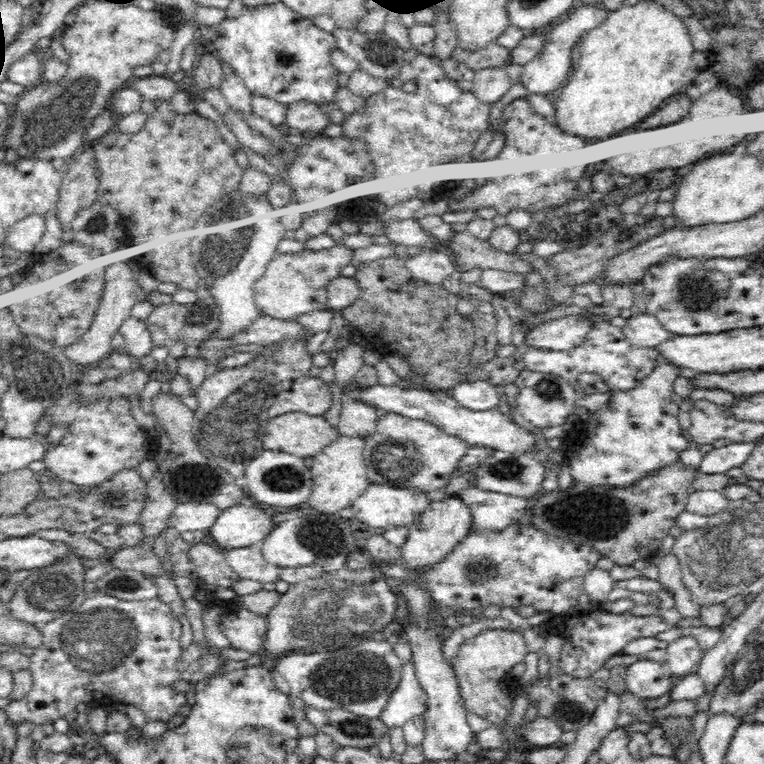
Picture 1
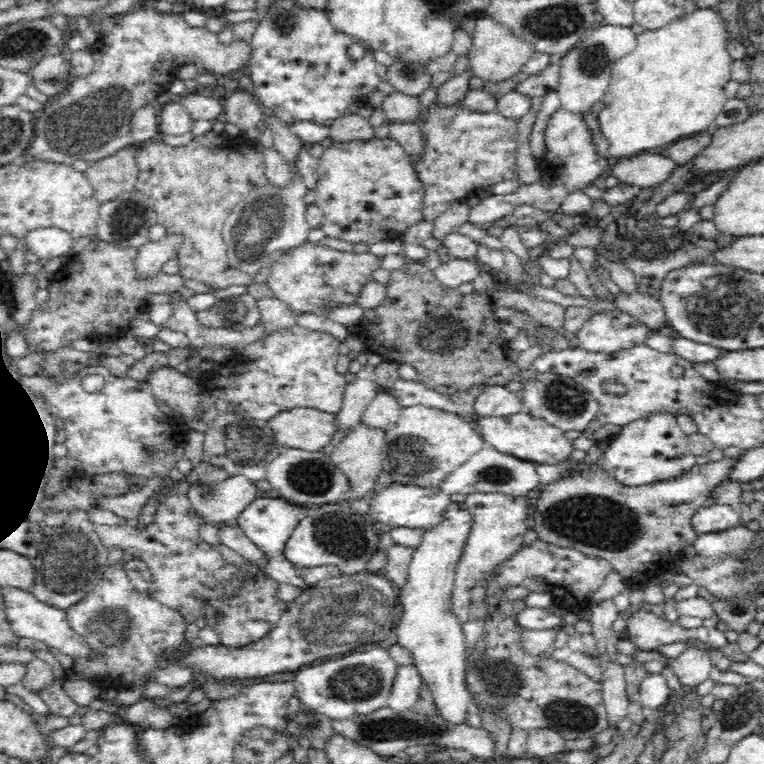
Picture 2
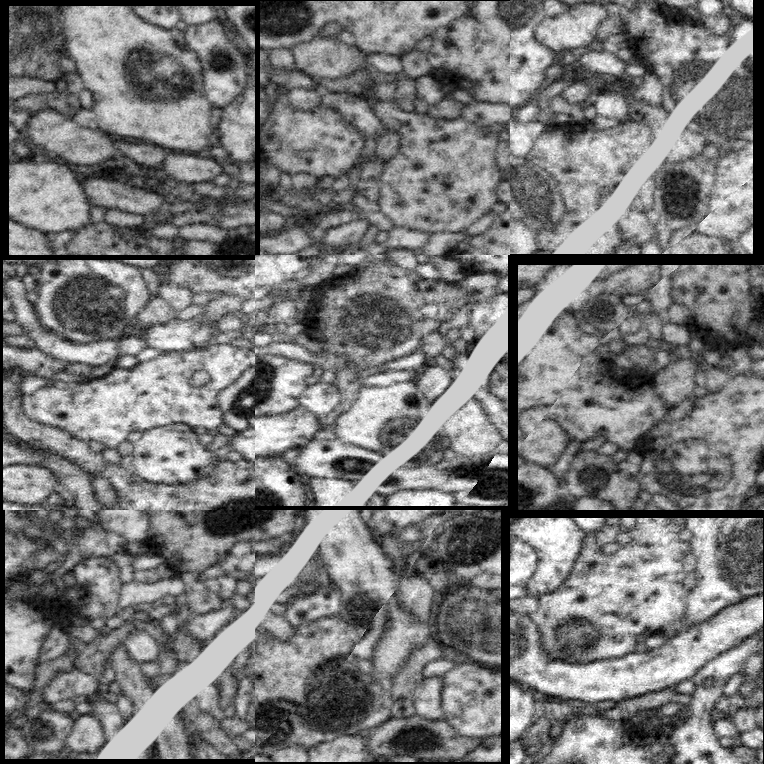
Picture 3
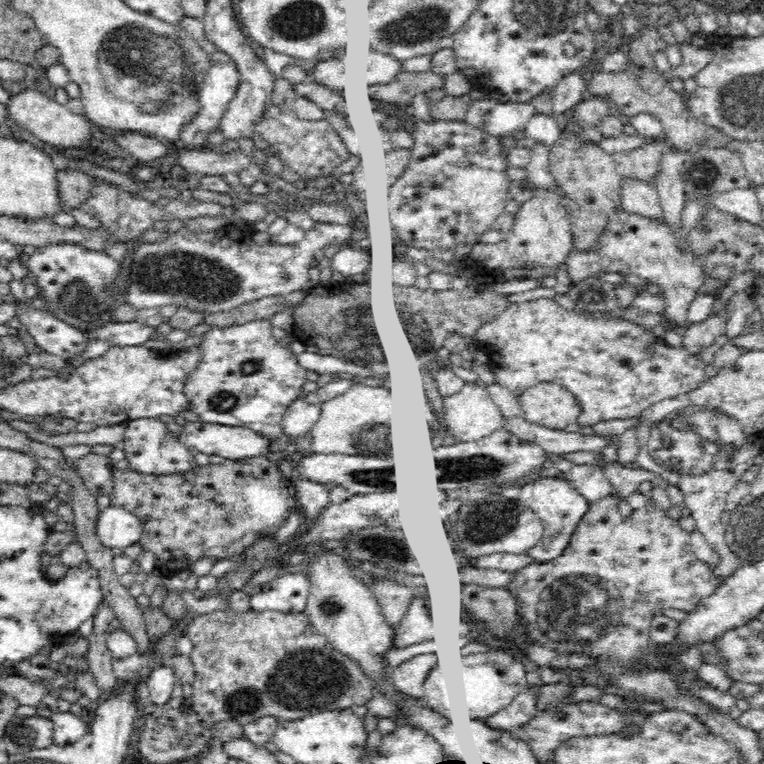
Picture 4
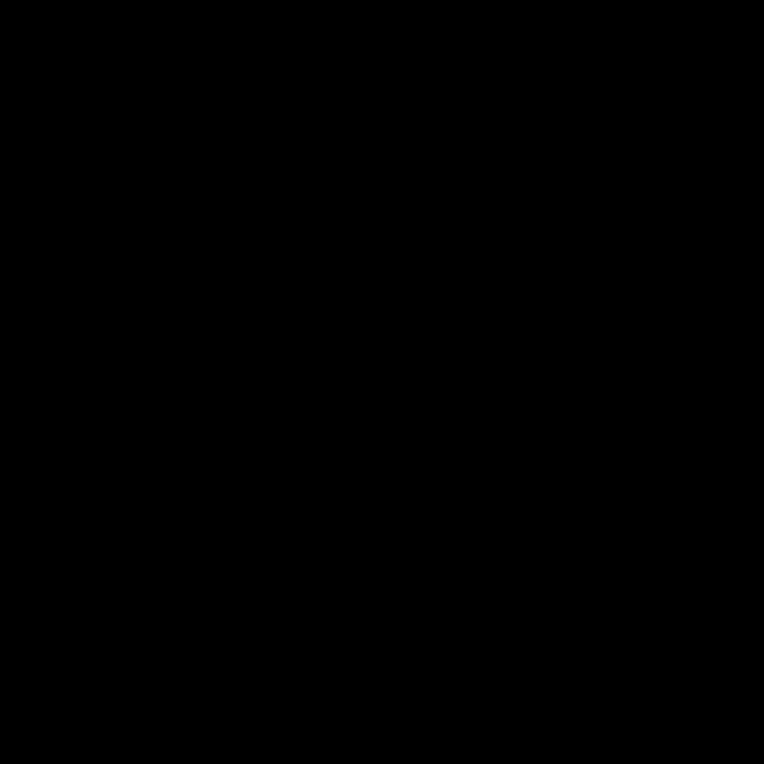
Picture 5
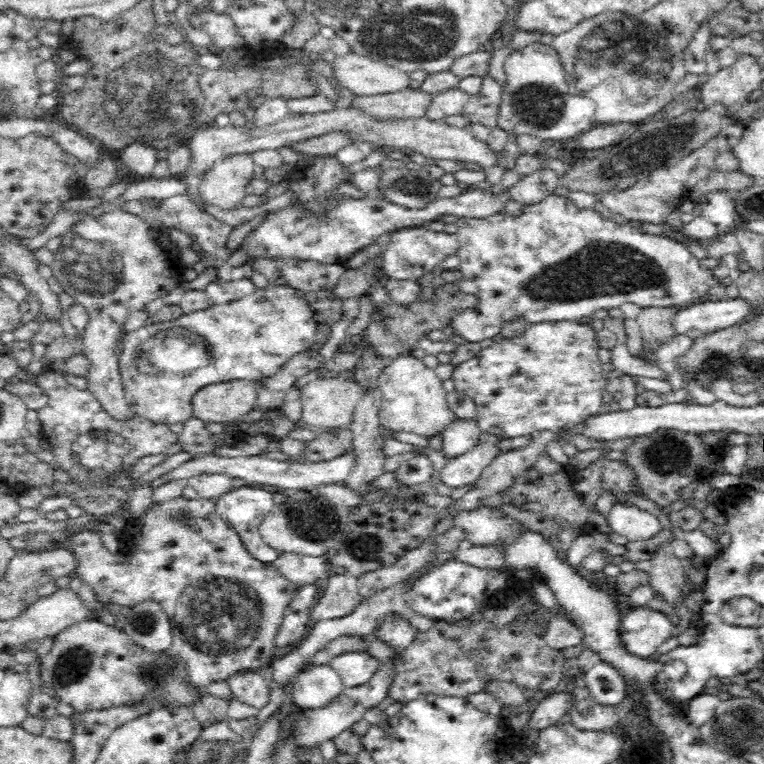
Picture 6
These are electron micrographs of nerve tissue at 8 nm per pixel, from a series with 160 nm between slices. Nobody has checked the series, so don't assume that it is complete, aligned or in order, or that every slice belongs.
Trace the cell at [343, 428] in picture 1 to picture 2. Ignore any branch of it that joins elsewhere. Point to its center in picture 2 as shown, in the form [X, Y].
[384, 412]

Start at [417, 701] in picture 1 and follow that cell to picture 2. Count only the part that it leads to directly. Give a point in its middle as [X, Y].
[408, 690]

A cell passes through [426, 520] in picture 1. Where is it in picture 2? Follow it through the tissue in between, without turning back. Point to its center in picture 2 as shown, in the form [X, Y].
[428, 629]

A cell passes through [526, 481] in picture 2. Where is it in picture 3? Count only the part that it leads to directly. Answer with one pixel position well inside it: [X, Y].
[502, 481]

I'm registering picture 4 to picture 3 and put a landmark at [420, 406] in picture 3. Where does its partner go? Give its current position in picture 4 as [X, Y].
[434, 410]

